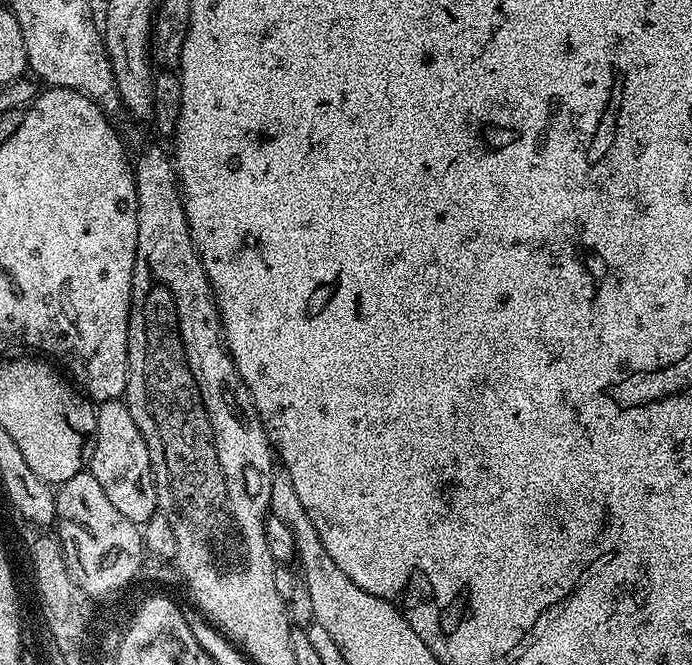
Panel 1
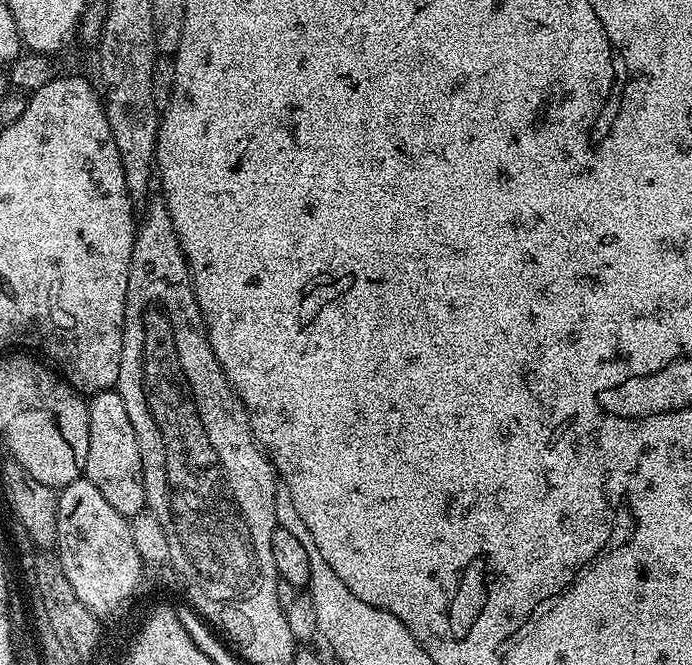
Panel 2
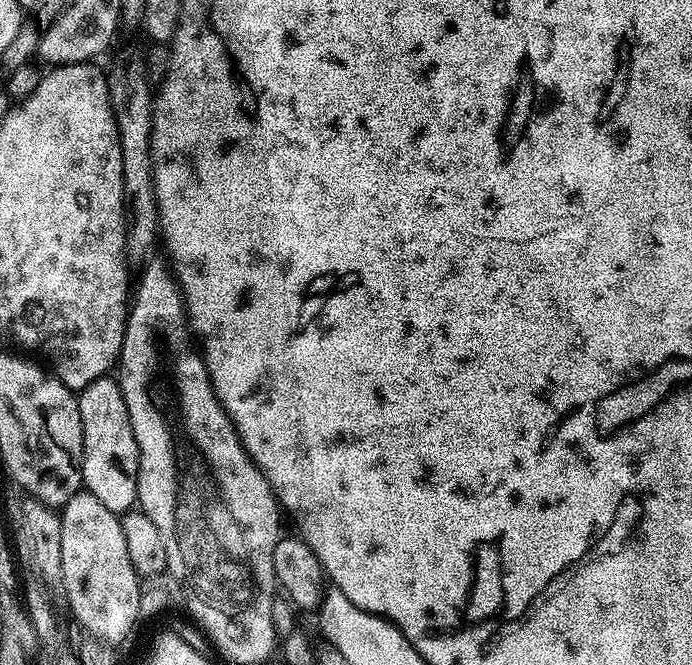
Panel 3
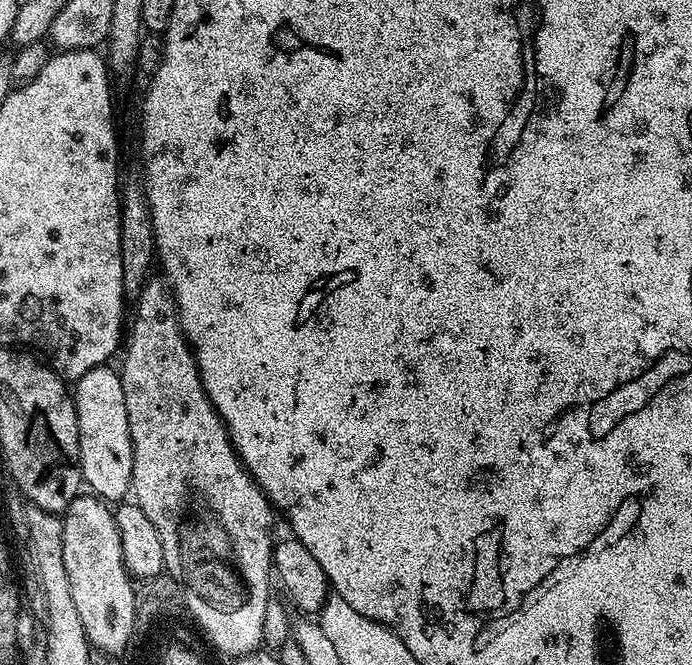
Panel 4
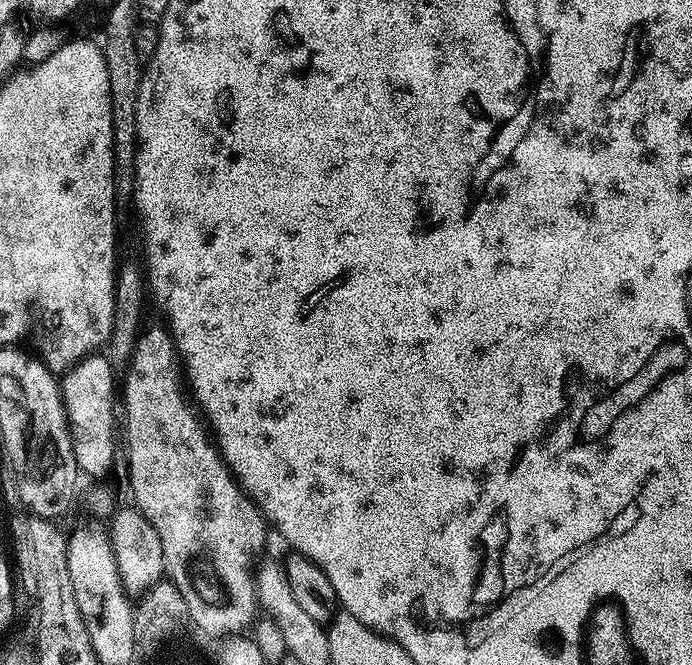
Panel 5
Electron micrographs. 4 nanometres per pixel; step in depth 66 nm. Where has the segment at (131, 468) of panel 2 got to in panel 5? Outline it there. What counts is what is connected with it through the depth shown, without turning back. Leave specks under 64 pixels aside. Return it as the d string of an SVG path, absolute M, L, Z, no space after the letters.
M93 354L85 360L79 360L74 367L63 373L59 381L60 396L64 401L64 412L71 429L74 458L79 471L86 477L104 476L112 466L114 456L114 412L118 410L118 400L112 397L114 392L114 373L107 355Z

